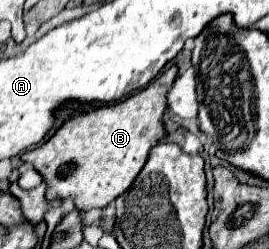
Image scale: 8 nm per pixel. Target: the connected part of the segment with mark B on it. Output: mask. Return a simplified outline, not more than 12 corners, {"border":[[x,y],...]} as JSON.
{"border":[[172,65],[22,153],[48,199],[102,209],[168,131]]}

